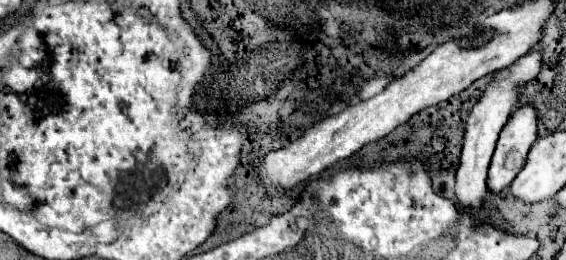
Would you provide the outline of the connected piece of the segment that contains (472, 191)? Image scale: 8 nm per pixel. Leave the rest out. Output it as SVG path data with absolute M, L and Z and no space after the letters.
M534 50L534 52L528 52L526 56L518 58L512 66L508 66L504 70L498 70L492 76L492 80L486 84L484 94L478 98L478 102L470 110L468 122L466 122L464 148L462 148L462 164L460 164L458 174L456 174L456 196L458 196L458 202L462 206L480 208L482 196L486 194L486 174L488 174L490 158L492 158L494 148L496 148L498 134L504 128L504 124L506 124L508 116L512 114L512 110L516 108L520 88L526 86L528 82L532 82L540 74L540 66L542 66L540 56L542 56L542 52Z

